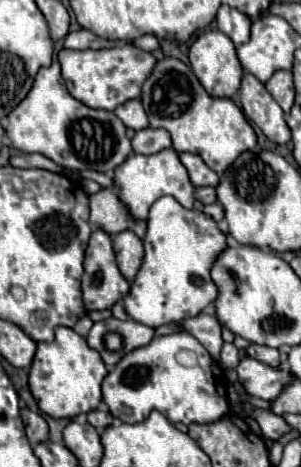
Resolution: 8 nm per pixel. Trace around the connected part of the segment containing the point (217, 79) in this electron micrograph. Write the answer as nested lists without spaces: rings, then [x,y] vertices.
[[[219,30],[203,32],[189,48],[189,62],[191,62],[195,76],[201,80],[203,88],[211,96],[231,98],[233,94],[237,94],[237,90],[241,86],[241,78],[243,78],[243,68],[241,68],[239,58],[237,58],[235,44],[223,32],[219,32]]]

